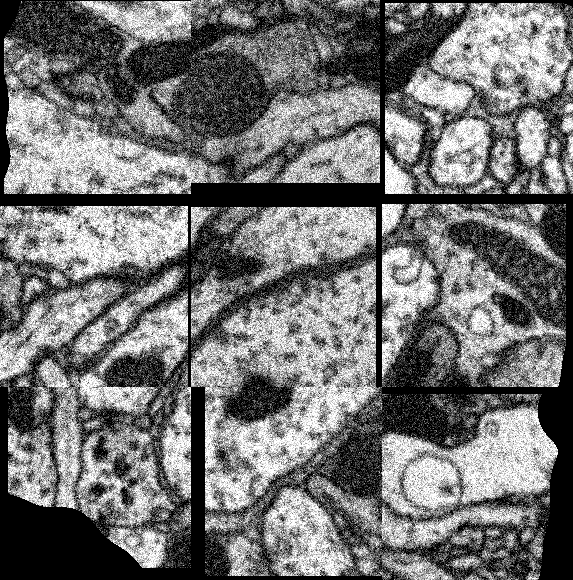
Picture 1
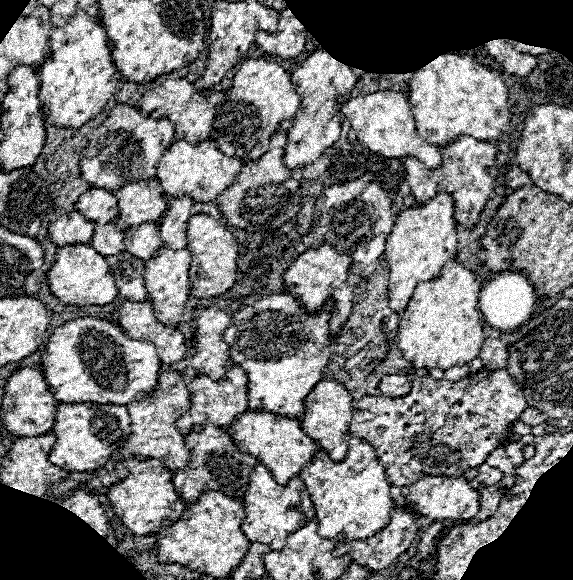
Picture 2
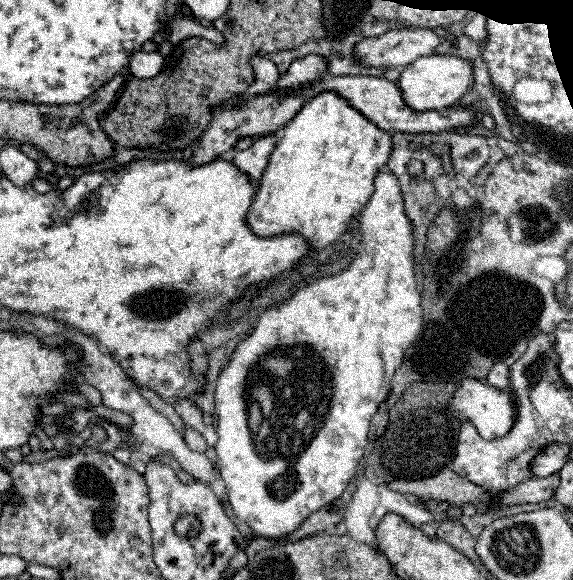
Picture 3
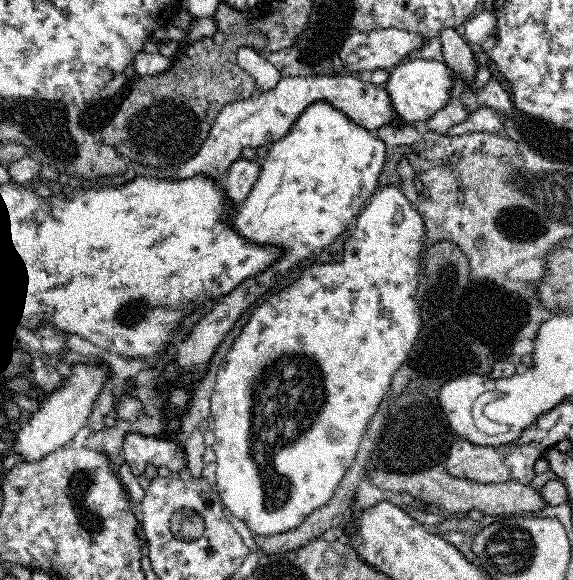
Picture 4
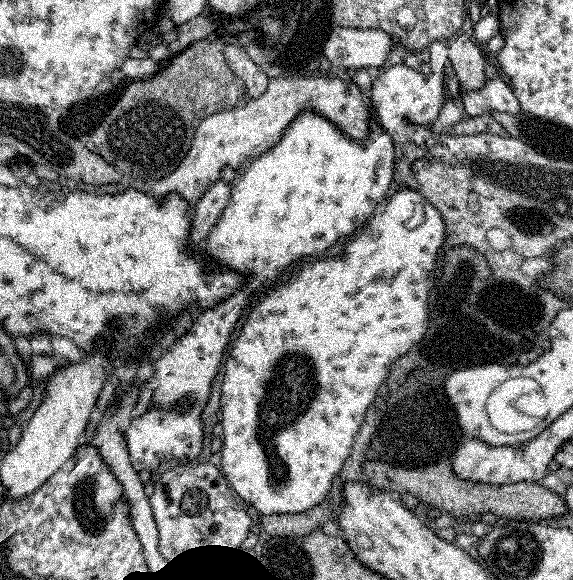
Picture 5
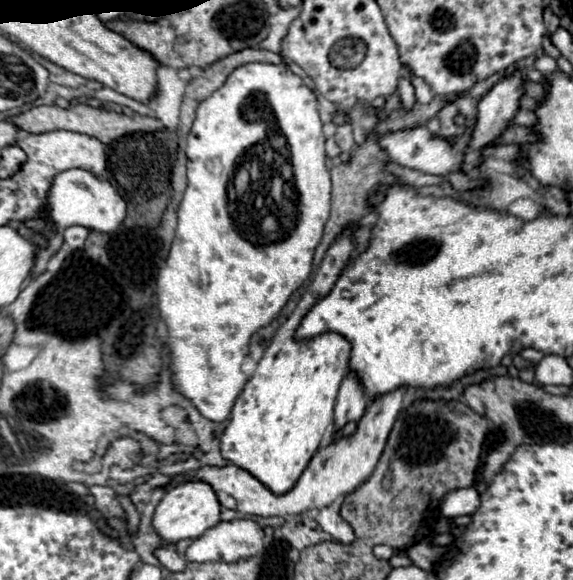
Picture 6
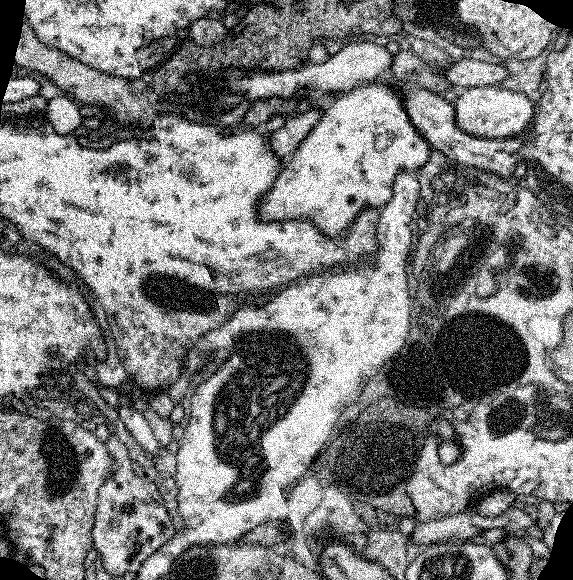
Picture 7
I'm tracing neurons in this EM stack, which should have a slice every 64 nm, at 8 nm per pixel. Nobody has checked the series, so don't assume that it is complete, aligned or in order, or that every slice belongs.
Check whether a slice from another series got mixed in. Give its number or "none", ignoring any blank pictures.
2

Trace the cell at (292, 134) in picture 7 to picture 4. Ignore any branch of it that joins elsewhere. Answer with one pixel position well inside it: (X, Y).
(243, 174)

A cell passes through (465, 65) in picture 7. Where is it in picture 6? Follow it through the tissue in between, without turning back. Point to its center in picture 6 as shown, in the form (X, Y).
(228, 541)

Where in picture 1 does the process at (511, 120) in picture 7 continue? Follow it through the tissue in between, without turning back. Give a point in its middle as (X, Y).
(460, 159)

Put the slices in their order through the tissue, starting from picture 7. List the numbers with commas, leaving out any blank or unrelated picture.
7, 3, 6, 4, 5, 1

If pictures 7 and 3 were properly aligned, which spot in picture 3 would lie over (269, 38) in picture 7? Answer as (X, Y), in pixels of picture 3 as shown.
(209, 62)

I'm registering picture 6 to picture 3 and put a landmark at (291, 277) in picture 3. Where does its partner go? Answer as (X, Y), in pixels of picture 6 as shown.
(293, 308)

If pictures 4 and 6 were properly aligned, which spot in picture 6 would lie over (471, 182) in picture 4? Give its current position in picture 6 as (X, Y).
(117, 435)

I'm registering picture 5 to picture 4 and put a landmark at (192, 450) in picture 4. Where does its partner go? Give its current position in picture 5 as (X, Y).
(202, 436)

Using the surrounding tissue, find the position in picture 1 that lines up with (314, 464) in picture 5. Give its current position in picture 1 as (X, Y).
(263, 469)

